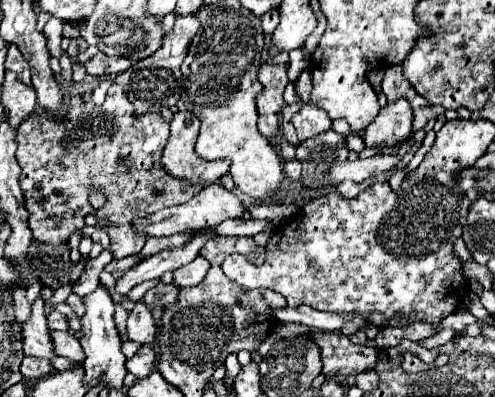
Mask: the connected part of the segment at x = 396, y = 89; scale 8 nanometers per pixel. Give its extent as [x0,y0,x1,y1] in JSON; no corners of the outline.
[383,65,431,109]

